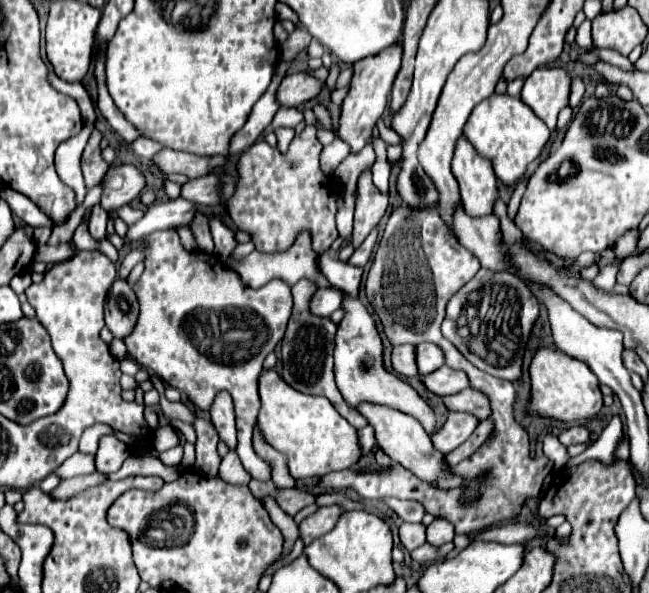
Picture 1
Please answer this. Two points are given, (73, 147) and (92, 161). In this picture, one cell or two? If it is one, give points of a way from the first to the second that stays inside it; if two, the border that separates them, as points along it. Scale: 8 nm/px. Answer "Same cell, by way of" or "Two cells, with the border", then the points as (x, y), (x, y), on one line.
Two cells, with the border (88, 190), (81, 169), (81, 159), (83, 151), (87, 146), (89, 137), (91, 136), (91, 133), (93, 132), (94, 128)

